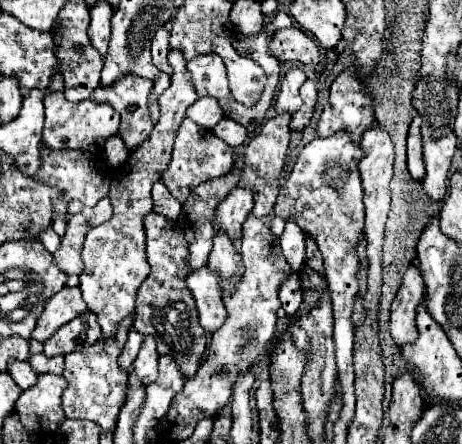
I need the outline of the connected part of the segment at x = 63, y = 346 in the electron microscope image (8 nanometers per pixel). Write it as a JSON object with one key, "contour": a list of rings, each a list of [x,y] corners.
{"contour":[[[92,312],[76,316],[72,322],[64,324],[48,342],[44,342],[46,356],[64,356],[74,350],[84,350],[100,338],[100,326]]]}

